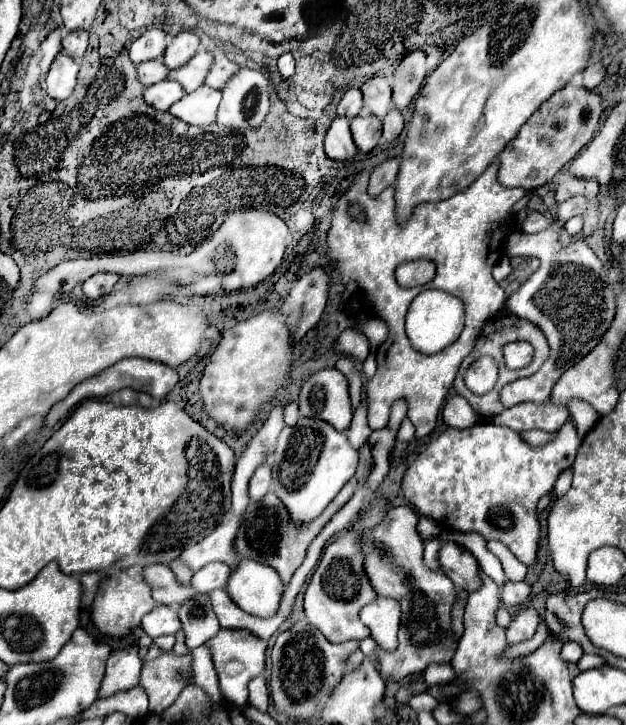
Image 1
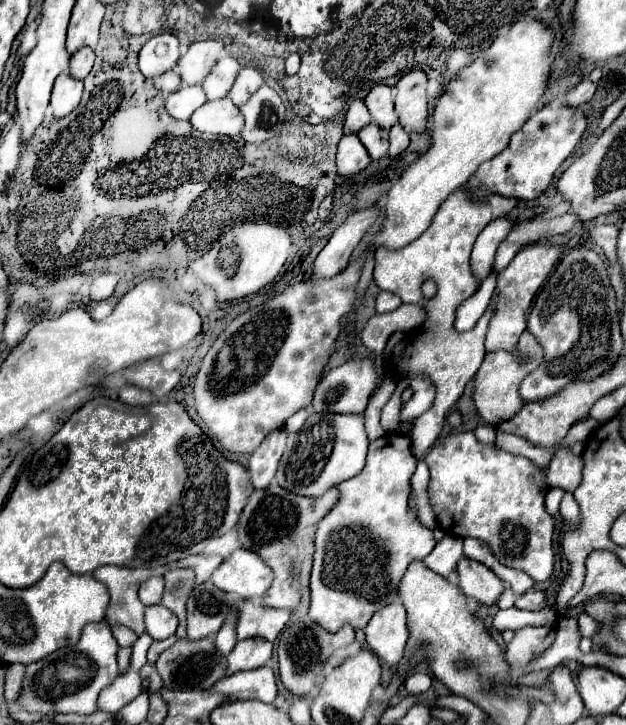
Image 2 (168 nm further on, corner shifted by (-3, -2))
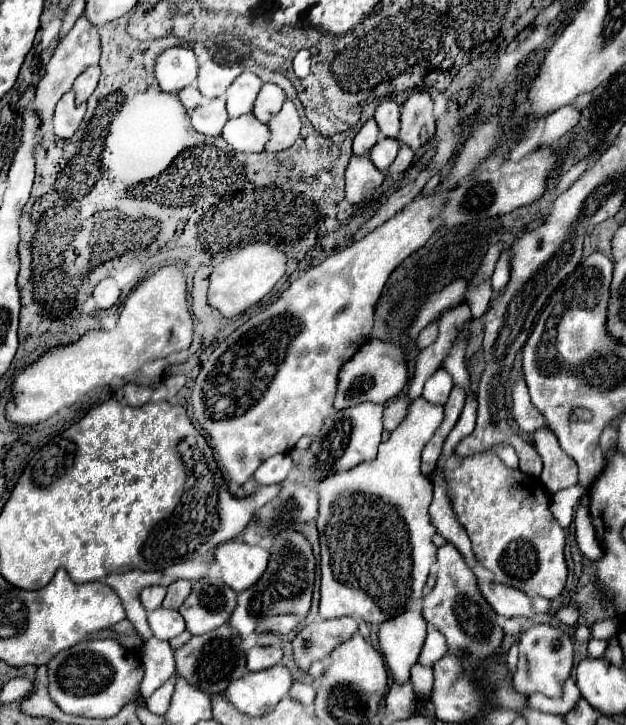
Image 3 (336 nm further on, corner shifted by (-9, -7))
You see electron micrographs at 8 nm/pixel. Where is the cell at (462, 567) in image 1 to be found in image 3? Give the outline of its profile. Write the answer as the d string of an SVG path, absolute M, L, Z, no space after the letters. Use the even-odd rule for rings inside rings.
M478 581L482 597L502 617L532 617L532 601L526 593L494 581Z

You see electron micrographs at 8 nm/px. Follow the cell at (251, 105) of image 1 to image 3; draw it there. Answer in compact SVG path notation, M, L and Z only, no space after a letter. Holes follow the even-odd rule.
M290 99L284 101L282 109L272 115L272 119L266 123L270 131L270 139L266 143L268 151L284 151L294 145L298 133L300 133L300 117Z

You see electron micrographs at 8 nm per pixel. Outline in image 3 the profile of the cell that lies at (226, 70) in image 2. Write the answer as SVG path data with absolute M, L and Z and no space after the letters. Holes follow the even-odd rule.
M244 71L226 91L226 111L228 117L238 117L252 111L252 103L260 91L260 77L252 71Z

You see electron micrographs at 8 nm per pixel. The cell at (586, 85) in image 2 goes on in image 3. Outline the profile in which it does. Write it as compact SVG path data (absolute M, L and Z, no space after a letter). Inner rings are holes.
M566 105L554 113L550 113L544 121L546 121L546 129L540 137L540 145L552 145L554 141L558 141L562 135L566 135L580 119L580 111L574 105Z

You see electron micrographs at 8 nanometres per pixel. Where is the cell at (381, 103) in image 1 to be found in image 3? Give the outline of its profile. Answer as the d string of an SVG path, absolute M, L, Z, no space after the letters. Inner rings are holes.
M386 99L382 101L376 111L374 111L374 119L380 127L380 133L384 137L398 137L400 131L400 107L396 101Z

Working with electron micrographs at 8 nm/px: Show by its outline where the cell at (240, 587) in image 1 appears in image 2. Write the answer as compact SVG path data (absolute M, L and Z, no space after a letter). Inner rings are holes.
M238 548L214 570L212 582L224 590L242 596L244 600L262 598L272 584L272 570L252 550Z

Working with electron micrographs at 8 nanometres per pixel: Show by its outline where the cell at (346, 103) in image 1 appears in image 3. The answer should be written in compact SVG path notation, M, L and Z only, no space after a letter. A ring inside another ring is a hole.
M368 119L354 137L354 153L368 153L370 147L376 143L376 137L378 137L378 125L374 123L374 119Z

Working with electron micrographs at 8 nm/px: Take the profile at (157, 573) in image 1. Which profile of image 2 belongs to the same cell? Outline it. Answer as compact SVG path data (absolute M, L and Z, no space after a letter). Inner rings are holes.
M148 578L148 580L140 586L140 600L142 600L142 604L146 604L146 606L150 606L150 604L160 604L162 592L164 592L164 578Z

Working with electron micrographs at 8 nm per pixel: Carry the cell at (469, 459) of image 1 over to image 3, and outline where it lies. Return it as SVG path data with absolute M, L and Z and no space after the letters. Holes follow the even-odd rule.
M494 451L470 457L450 455L444 463L444 481L452 511L464 525L476 559L492 571L494 581L530 595L554 599L566 583L564 529L550 511L550 495L542 483L520 469L506 467Z

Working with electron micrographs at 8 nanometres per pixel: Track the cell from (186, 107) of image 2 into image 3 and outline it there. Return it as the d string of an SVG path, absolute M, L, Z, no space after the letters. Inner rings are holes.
M216 97L204 105L198 105L188 113L192 127L206 135L220 135L222 123L228 119L224 109L226 109L226 99L222 97ZM222 111L224 111L224 119L222 119Z

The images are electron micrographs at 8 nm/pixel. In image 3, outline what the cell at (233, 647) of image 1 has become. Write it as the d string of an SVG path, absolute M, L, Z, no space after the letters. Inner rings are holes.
M252 647L246 651L246 669L248 671L262 671L268 669L282 659L282 649L280 647Z

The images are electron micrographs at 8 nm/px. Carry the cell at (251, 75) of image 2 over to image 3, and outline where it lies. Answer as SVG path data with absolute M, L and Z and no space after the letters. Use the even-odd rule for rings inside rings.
M264 83L264 85L260 87L260 93L258 93L256 101L254 101L254 111L252 111L254 117L256 117L258 121L266 123L266 121L282 107L284 99L286 99L286 95L284 95L284 91L282 91L278 85Z

